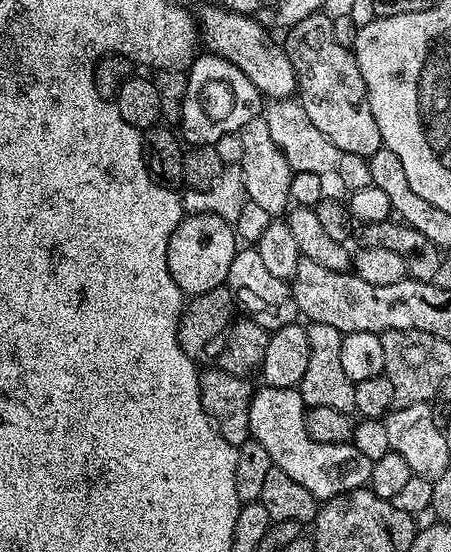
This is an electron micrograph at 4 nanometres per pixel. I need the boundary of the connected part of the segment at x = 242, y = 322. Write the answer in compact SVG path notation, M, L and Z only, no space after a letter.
M225 285L216 287L212 292L193 295L185 303L182 318L178 322L178 339L184 348L184 352L199 367L212 370L223 370L229 374L235 374L241 378L253 375L261 367L264 360L264 348L268 331L260 324L256 324L242 313L241 309L233 301L232 295Z

